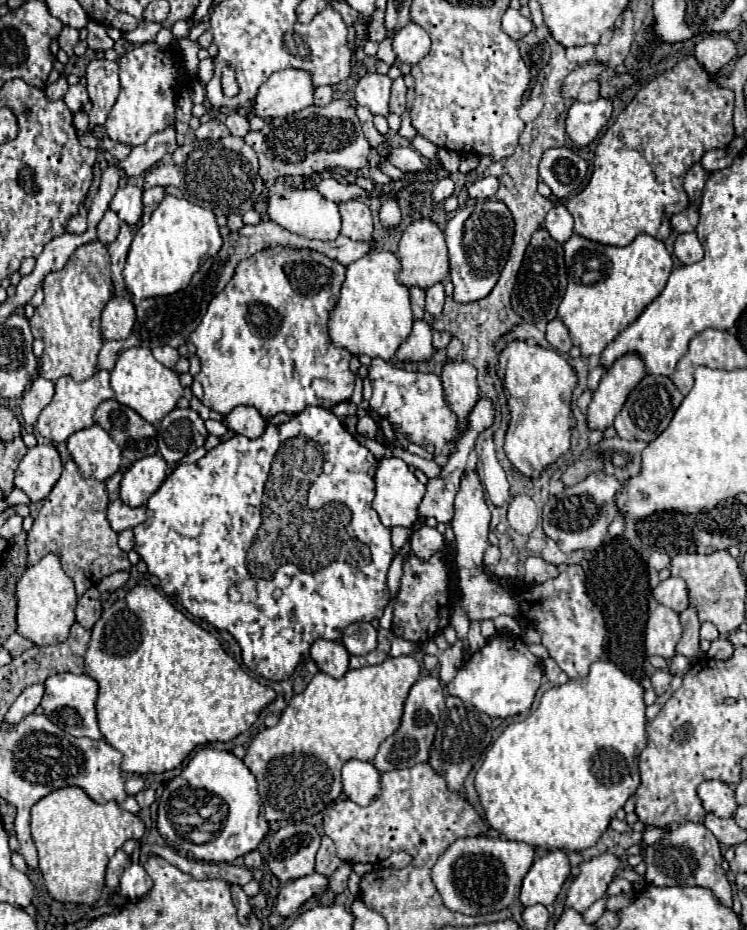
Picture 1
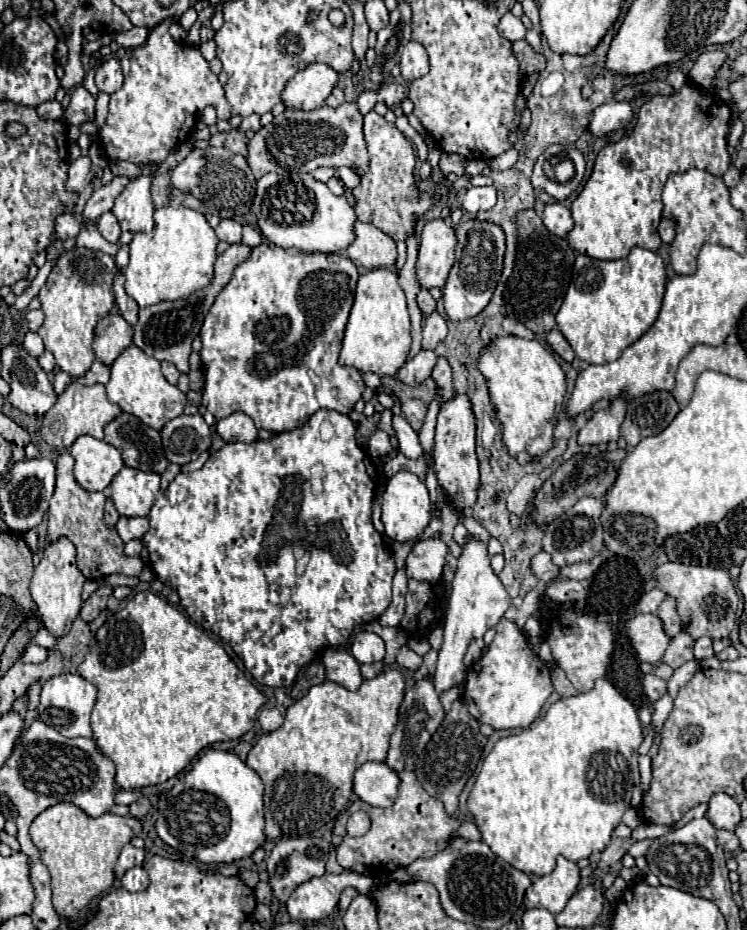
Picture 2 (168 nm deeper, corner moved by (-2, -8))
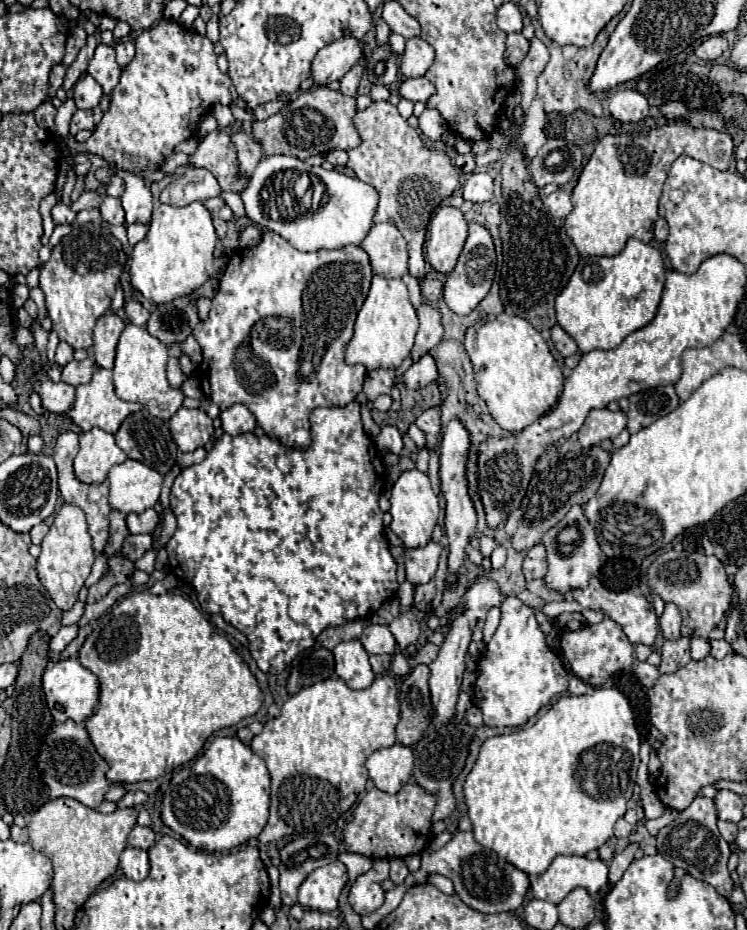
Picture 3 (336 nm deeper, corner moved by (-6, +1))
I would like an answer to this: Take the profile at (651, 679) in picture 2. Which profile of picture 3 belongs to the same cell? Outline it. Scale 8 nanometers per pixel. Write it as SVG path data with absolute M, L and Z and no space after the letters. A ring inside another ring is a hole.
M637 663L633 673L635 673L635 677L639 679L639 683L645 685L645 687L653 687L653 683L655 683L657 677L659 677L657 667L653 667L653 665L649 665L649 663Z

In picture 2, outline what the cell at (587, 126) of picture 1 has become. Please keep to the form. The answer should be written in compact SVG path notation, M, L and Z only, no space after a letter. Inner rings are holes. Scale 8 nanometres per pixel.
M629 102L603 104L593 110L587 130L593 136L603 136L603 134L609 134L613 130L627 126L631 122L631 118L633 118L633 110L631 110Z

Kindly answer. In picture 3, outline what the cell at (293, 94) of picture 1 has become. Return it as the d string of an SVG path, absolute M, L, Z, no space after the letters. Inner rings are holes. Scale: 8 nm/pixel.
M349 31L341 39L325 45L313 59L313 79L317 85L329 85L335 79L341 79L365 53L365 43L357 37L351 37Z

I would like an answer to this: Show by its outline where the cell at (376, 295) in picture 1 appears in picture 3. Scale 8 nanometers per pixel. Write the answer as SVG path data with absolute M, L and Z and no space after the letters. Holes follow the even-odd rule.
M373 275L369 295L357 315L353 339L347 345L345 361L349 365L361 363L371 369L395 369L409 357L417 333L417 315L409 301L407 287L401 279L387 279Z

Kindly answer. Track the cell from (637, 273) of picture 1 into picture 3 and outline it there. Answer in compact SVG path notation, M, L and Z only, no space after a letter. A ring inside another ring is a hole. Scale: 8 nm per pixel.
M629 239L625 249L615 257L579 259L577 269L571 275L571 281L565 285L563 293L559 293L559 297L555 299L557 323L575 339L577 347L583 353L589 353L593 349L615 349L629 333L645 327L655 317L663 293L663 283L665 283L665 269L661 253L639 239Z

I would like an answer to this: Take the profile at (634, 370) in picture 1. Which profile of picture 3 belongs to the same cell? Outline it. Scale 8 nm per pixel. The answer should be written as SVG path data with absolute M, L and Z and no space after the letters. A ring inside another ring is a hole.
M593 409L585 423L581 425L577 437L579 443L589 449L599 445L605 439L615 439L627 425L627 415L623 411L609 411L609 409Z

